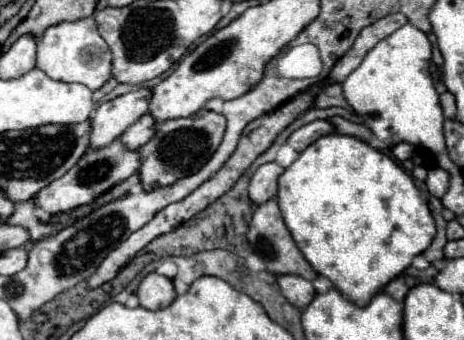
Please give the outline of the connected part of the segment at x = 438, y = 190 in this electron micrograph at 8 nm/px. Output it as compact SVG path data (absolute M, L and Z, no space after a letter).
M432 168L428 172L428 178L426 178L426 186L428 186L428 192L436 198L442 198L448 190L448 172L442 170L442 168Z

